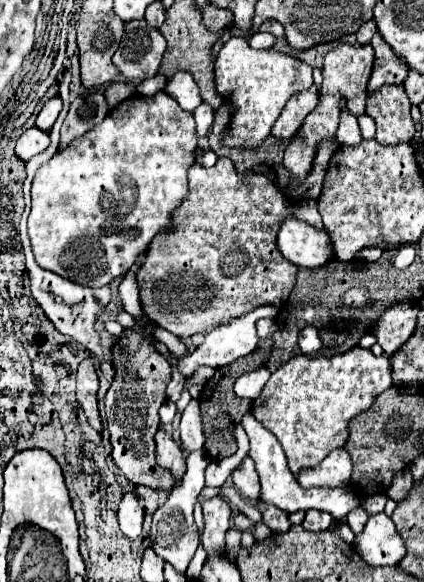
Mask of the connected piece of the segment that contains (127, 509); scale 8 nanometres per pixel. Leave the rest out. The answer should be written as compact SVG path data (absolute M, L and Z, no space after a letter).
M126 494L120 502L118 508L118 520L120 520L120 530L130 538L138 538L142 532L142 520L144 520L144 508L138 502L138 496Z

